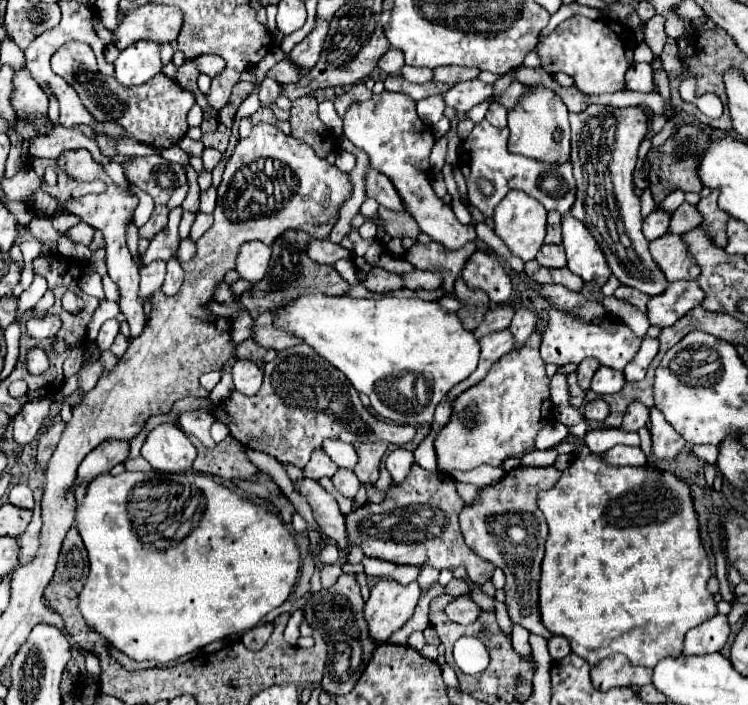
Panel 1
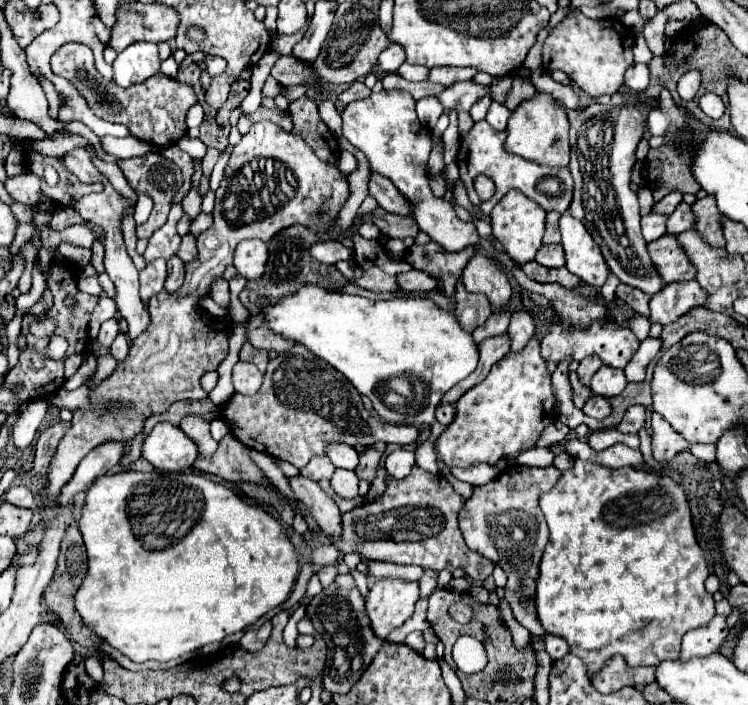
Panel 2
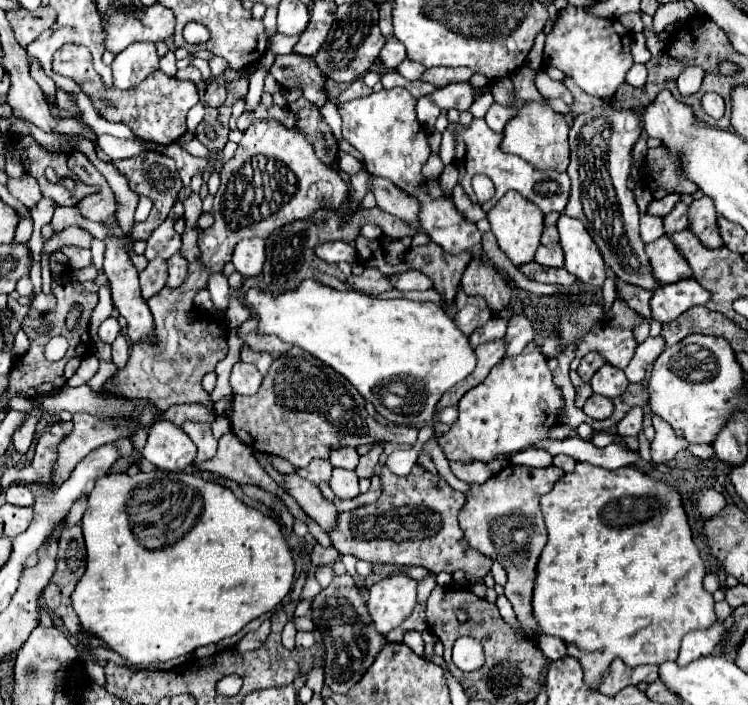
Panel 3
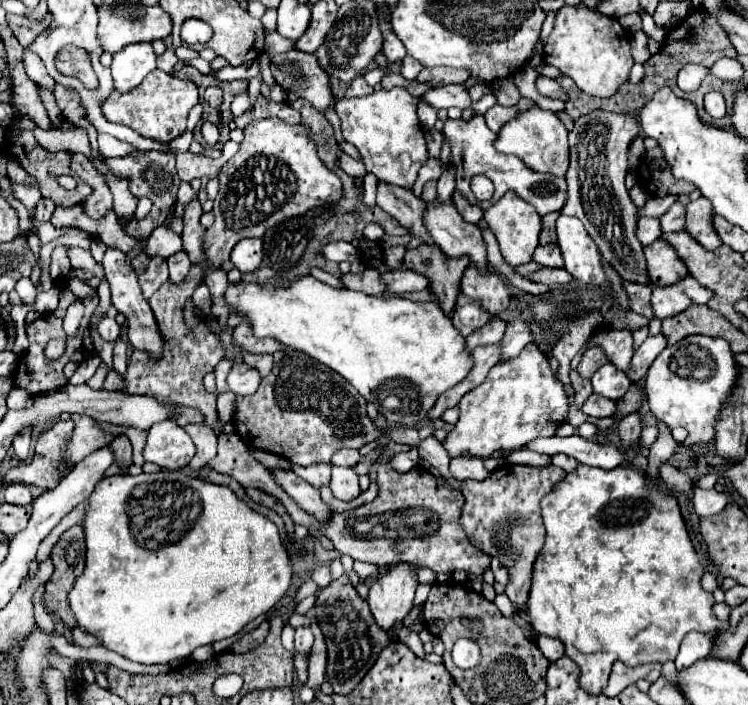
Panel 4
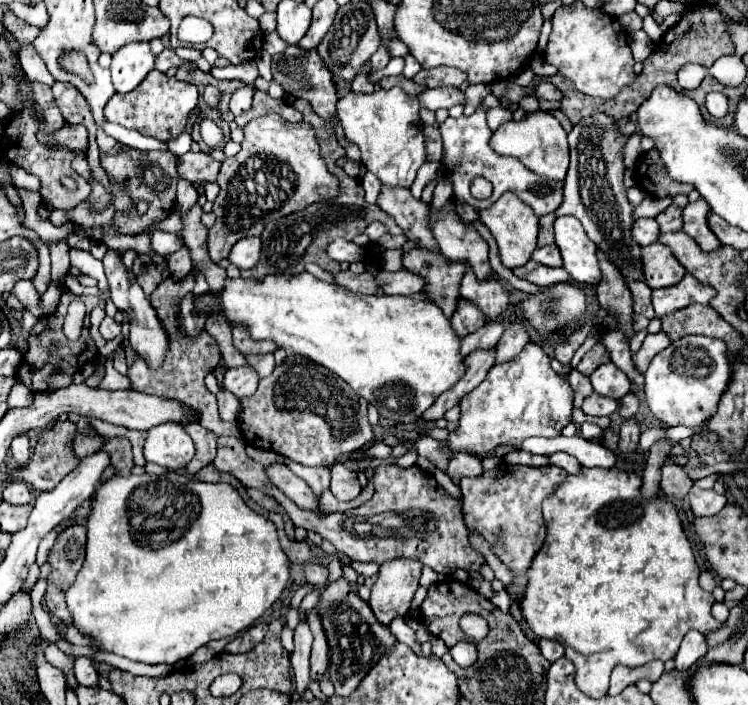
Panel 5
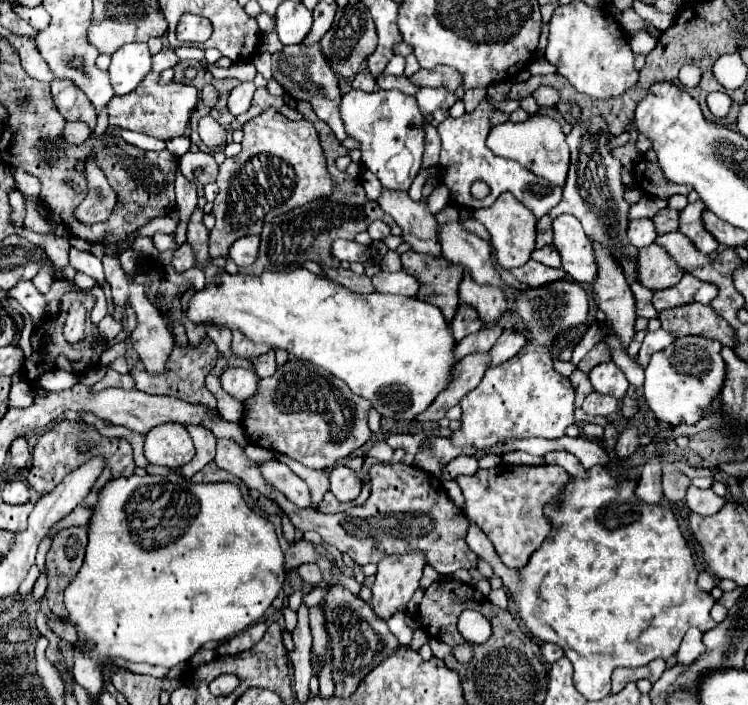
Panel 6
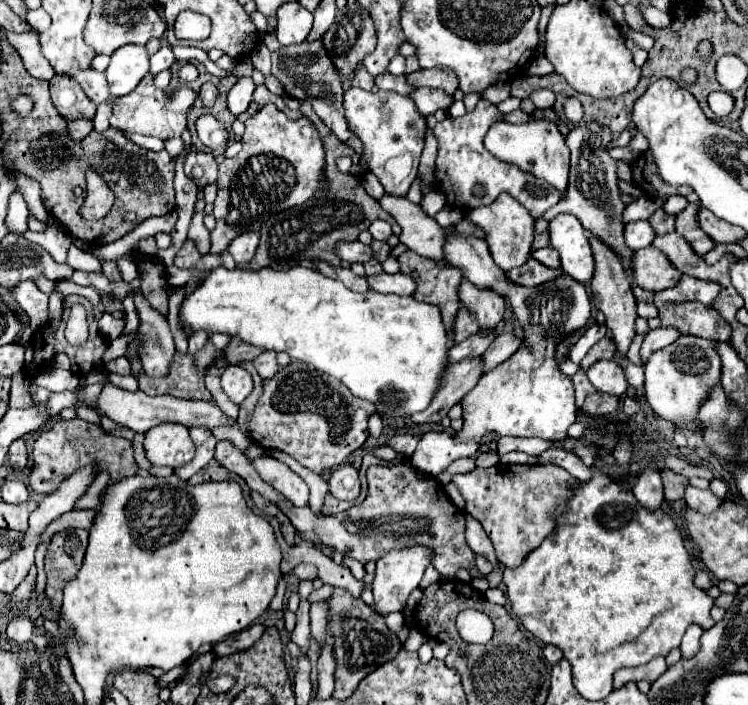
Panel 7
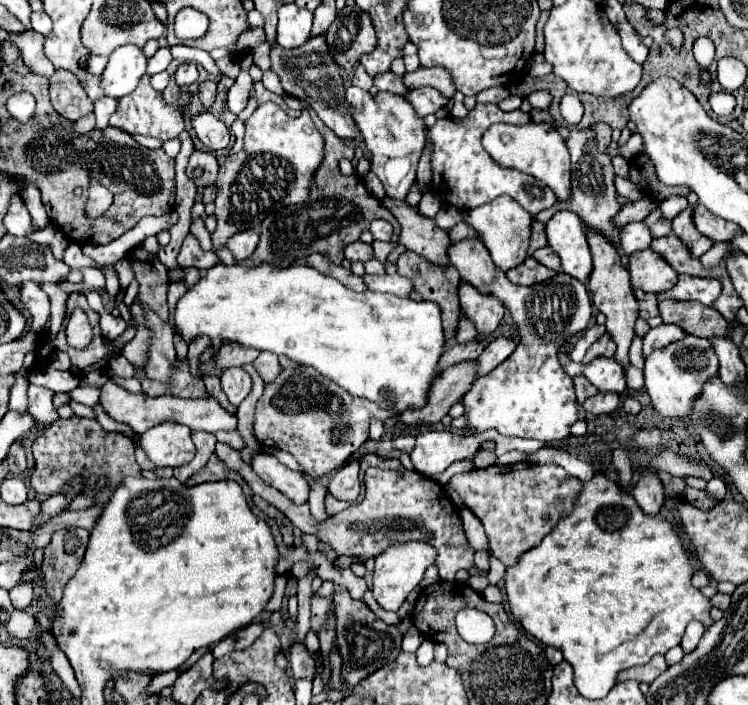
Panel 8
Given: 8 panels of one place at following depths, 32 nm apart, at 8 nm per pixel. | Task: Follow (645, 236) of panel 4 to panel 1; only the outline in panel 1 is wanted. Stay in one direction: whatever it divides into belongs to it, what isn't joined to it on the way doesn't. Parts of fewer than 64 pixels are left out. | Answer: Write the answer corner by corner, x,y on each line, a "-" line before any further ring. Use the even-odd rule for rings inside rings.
656,208
650,216
644,218
644,236
648,240
656,240
656,238
664,236
670,226
670,216
672,216
670,212

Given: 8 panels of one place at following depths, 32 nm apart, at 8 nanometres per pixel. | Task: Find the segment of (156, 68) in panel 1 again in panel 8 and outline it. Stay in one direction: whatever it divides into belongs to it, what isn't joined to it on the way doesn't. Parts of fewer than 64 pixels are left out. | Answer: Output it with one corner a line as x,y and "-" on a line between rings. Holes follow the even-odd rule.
120,46
110,54
110,62
102,74
102,88
112,98
122,98
130,94
140,78
146,74
148,58
142,48

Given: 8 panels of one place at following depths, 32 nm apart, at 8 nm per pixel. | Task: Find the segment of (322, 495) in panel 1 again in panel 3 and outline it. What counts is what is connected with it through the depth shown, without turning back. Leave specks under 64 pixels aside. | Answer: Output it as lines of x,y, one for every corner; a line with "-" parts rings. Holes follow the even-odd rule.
290,474
284,476
284,482
288,486
290,496
300,504
300,508
312,518
316,520
324,532
332,532
332,528
336,528
336,516
338,510
336,506
326,500
320,492
320,488
304,478
300,478
298,474

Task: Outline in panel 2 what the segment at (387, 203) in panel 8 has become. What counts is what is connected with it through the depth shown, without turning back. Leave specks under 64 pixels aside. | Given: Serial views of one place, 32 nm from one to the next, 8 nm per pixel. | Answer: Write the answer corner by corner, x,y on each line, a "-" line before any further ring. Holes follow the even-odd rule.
372,172
370,180
368,180
368,192
370,192
370,196
376,198
376,202
384,210
400,214
400,216
412,216
410,202
394,188
394,184
388,178

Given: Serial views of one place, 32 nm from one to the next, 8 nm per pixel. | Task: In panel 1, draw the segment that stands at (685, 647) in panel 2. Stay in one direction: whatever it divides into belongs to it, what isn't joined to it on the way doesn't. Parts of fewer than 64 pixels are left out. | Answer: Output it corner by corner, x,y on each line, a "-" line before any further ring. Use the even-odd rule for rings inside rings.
716,614
712,620
692,628
684,640
684,654
714,654
720,652
728,640
730,626
724,614

